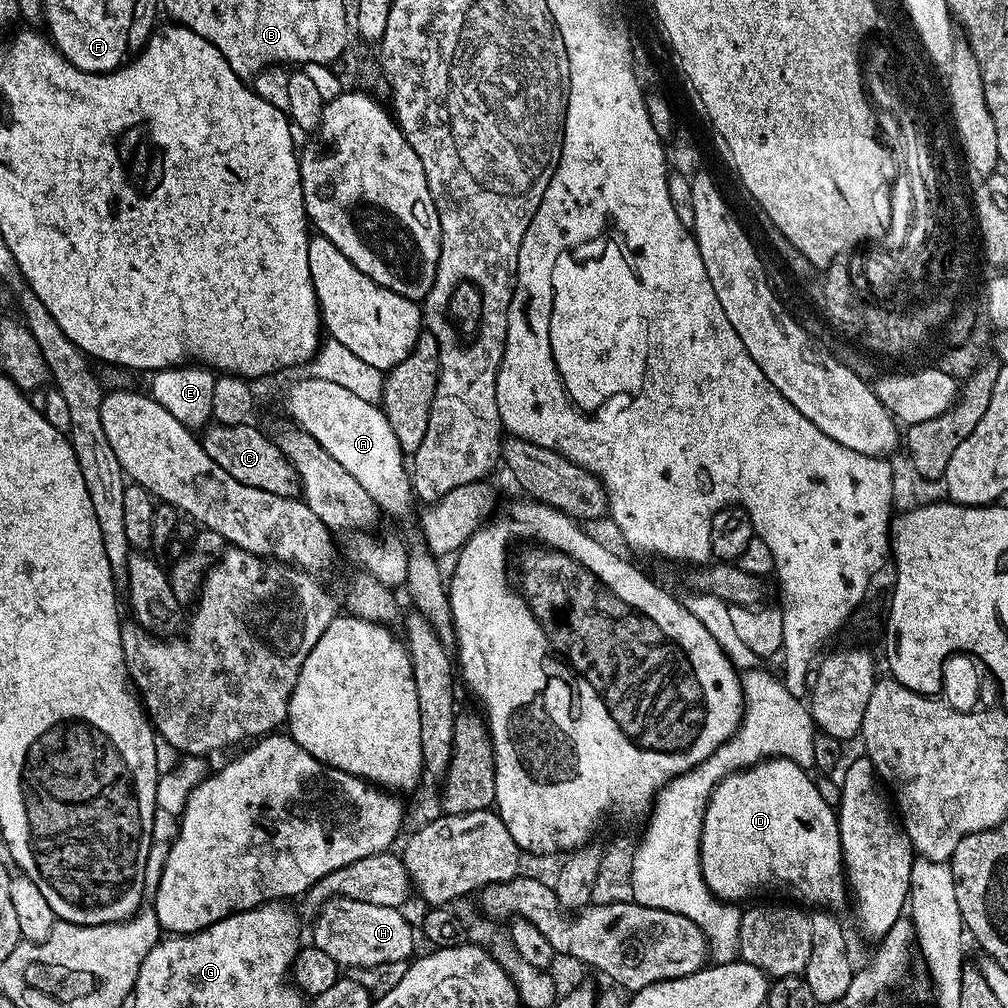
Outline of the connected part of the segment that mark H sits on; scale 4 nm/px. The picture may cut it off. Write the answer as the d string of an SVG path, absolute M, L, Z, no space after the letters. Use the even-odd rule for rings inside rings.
M334 896L319 905L317 912L320 913L312 928L311 943L326 950L338 965L369 968L380 966L382 962L405 962L417 951L412 928L400 908L374 906L370 902Z

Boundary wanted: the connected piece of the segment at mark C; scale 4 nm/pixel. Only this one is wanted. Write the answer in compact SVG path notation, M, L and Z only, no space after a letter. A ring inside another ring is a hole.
M248 422L240 425L209 425L200 438L203 449L222 470L242 482L242 486L254 486L258 490L266 490L269 494L279 496L293 495L294 485L297 483L293 464L282 455L281 448L273 443L265 431L262 433L250 425Z

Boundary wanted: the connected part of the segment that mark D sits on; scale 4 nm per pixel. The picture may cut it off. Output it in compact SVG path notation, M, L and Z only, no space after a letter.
M761 760L755 764L753 768L744 768L741 772L733 772L732 775L726 777L716 789L712 791L710 802L706 806L706 814L704 815L704 829L700 835L700 865L702 866L702 874L708 889L714 893L720 900L725 902L741 902L748 896L748 892L780 892L784 891L789 896L789 901L799 902L801 905L816 904L821 909L840 910L850 896L849 889L846 887L846 873L844 871L844 855L842 854L842 846L840 845L840 831L838 830L838 812L837 809L831 808L823 800L816 789L816 780L808 777L809 773L805 769L800 768L794 762L789 760Z

